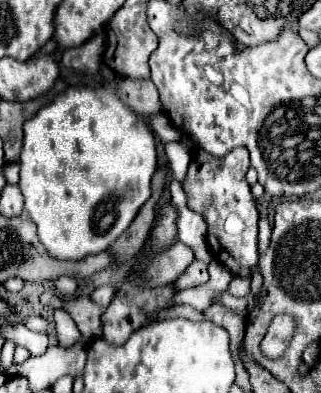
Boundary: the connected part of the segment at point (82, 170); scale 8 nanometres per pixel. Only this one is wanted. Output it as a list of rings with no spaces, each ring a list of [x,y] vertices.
[[[104,78],[100,88],[90,88],[90,86],[68,86],[64,92],[60,92],[48,106],[42,106],[30,120],[24,122],[24,138],[22,138],[22,152],[20,152],[20,188],[26,198],[26,212],[30,214],[32,222],[38,228],[38,238],[48,248],[50,256],[56,256],[58,260],[82,260],[84,256],[102,252],[104,248],[112,246],[114,240],[130,226],[130,222],[136,218],[140,206],[150,198],[152,188],[152,176],[158,168],[158,154],[156,154],[156,140],[154,134],[148,126],[148,122],[138,116],[128,104],[124,104],[118,96],[118,86],[114,78]]]

